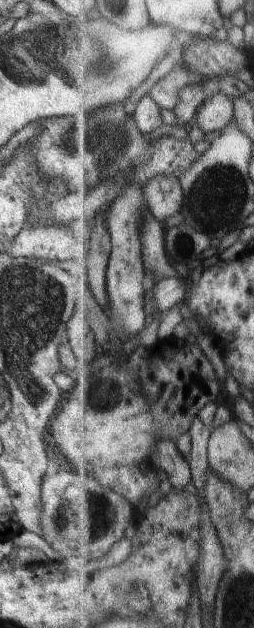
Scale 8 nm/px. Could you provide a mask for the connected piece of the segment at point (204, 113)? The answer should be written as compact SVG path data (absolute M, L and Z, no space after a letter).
M221 92L217 96L206 101L200 111L199 126L206 133L220 130L224 131L230 124L235 122L237 106L233 100L235 97Z

